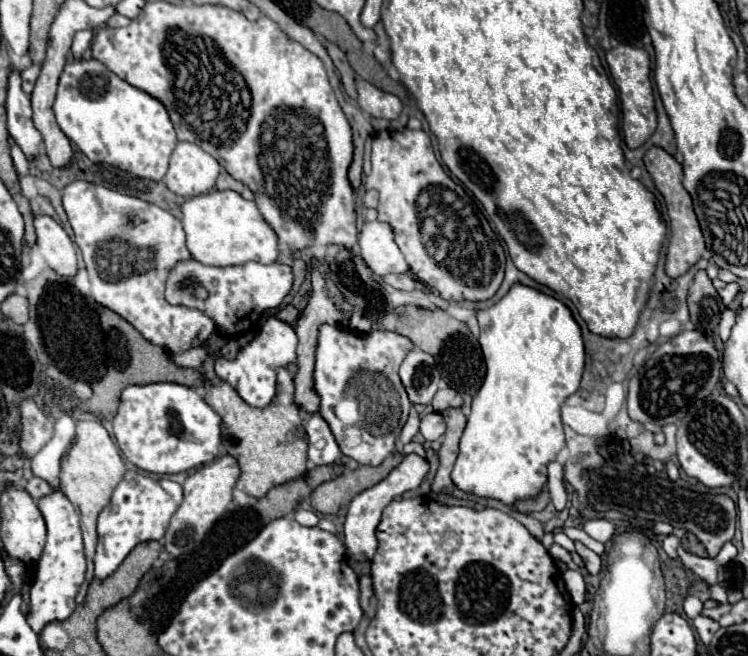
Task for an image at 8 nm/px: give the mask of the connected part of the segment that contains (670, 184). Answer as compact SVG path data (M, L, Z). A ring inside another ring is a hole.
M651 147L645 157L643 157L643 163L645 163L645 169L649 171L657 191L663 195L665 199L665 205L667 205L667 215L669 215L669 231L671 231L671 239L669 239L669 249L667 249L667 261L665 261L665 273L671 277L671 279L677 279L681 275L687 273L687 269L691 269L699 259L701 255L705 253L705 241L703 241L703 233L701 233L701 227L697 223L697 217L693 213L693 203L691 203L691 197L689 193L683 189L681 185L681 179L683 179L683 169L681 165L675 161L675 157L671 157L669 153L665 153L663 149L659 147ZM689 245L689 263L687 263L687 255L685 255L685 249Z

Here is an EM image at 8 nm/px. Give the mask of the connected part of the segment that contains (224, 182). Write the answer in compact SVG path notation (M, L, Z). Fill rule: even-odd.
M221 171L219 179L217 179L217 189L231 189L231 191L241 193L245 189L245 185L239 183L239 181L235 181L227 171Z

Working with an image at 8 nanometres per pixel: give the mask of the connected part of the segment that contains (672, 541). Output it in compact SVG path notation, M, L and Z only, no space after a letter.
M675 535L665 537L665 541L663 541L663 549L665 549L665 553L667 553L673 561L679 559L679 555L677 555L677 547L679 547L679 539L677 539Z

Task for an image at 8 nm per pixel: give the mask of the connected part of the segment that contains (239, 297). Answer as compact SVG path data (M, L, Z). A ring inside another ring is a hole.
M187 259L187 261L179 261L171 269L165 283L165 299L171 305L183 305L183 307L199 309L201 313L207 313L207 317L211 317L217 329L225 335L239 335L245 329L249 329L253 323L257 323L257 319L267 309L277 309L283 303L283 299L291 293L291 287L293 287L293 269L279 261L271 265L251 261L237 267L207 267L207 265L201 265L199 261ZM185 277L197 279L197 283L201 283L209 291L209 297L197 299L189 291L179 289L177 283Z

